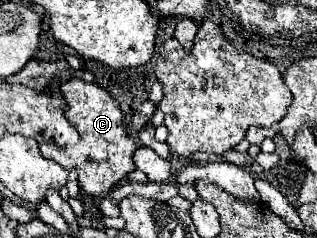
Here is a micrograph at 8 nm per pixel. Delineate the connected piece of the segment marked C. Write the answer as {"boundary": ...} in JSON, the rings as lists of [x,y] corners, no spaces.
{"boundary":[[[70,79],[70,81],[62,83],[60,91],[68,103],[66,115],[76,125],[76,129],[80,133],[80,141],[76,145],[68,145],[68,147],[42,145],[40,153],[46,159],[52,159],[66,169],[74,167],[78,171],[78,181],[80,181],[80,187],[84,193],[104,195],[120,179],[124,179],[128,173],[132,173],[136,169],[136,165],[132,161],[136,143],[124,127],[124,113],[112,95],[108,95],[104,89],[84,83],[80,79]]]}

